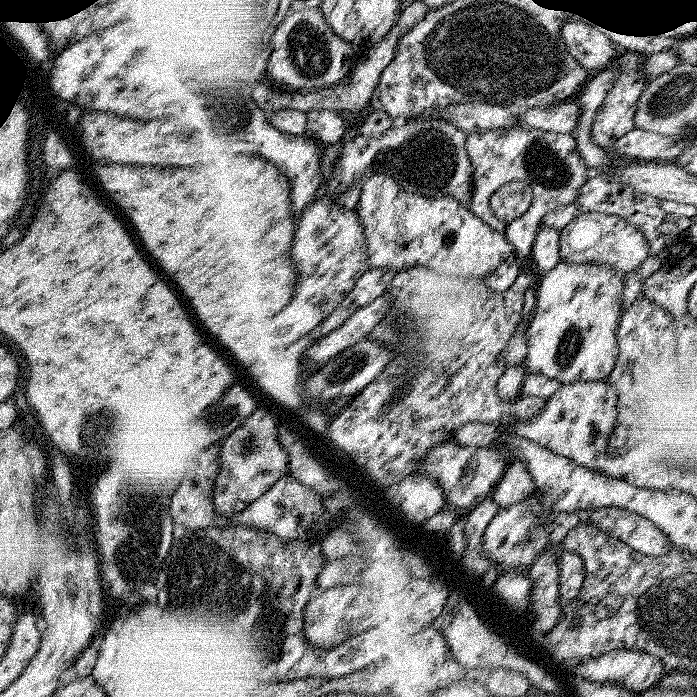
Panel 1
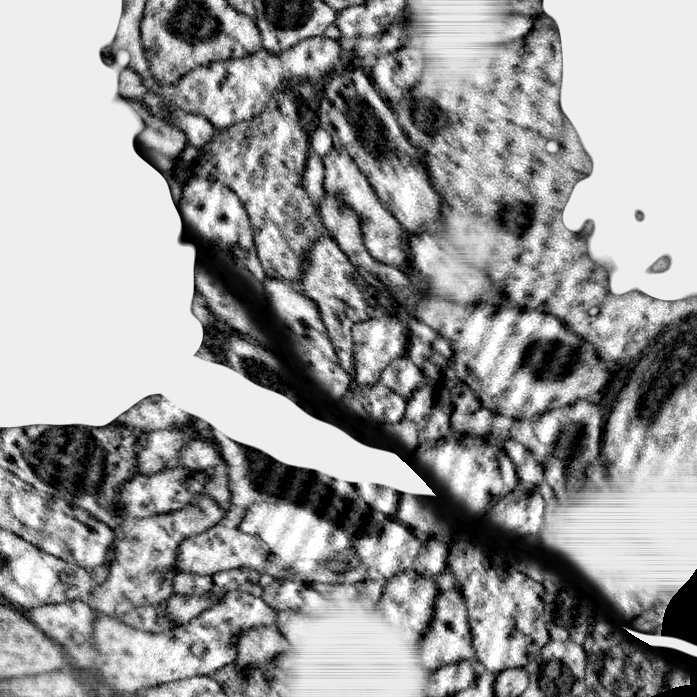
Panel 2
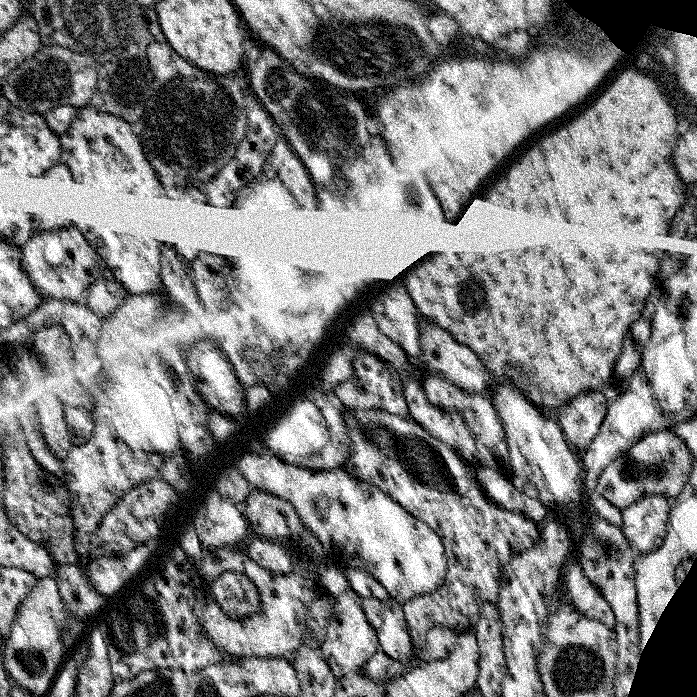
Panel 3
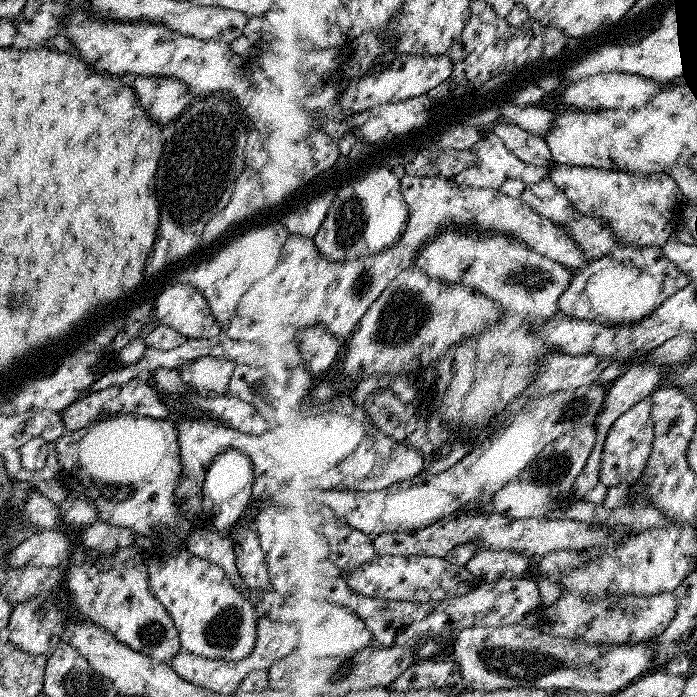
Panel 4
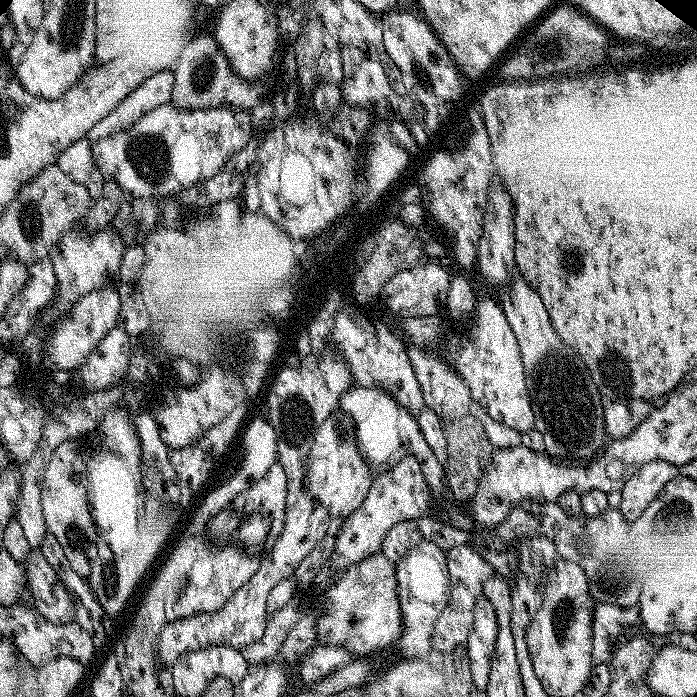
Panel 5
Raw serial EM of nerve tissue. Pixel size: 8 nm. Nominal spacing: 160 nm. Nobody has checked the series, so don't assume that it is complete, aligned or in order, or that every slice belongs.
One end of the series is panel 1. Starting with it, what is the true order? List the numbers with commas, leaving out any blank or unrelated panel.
1, 3, 2, 5, 4

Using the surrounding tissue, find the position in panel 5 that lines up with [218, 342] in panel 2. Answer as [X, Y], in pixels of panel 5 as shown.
[260, 446]

